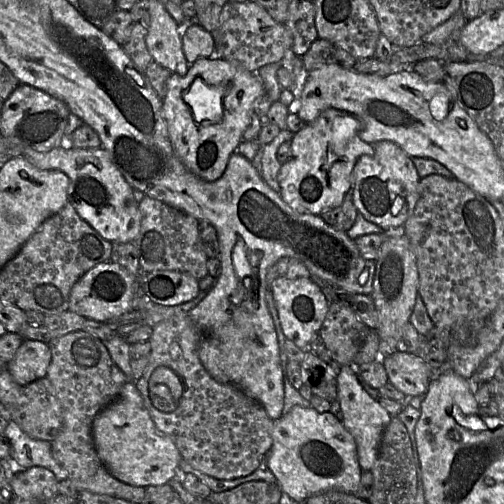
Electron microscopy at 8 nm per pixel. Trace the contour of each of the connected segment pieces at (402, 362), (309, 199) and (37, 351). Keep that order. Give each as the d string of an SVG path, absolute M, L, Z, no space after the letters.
M397 350L380 358L388 376L388 382L407 398L425 395L433 379L432 369L418 356Z
M334 108L322 111L312 122L296 132L291 139L291 153L281 165L278 173L280 196L291 208L299 213L321 215L325 210L335 208L343 203L346 193L353 184L353 171L358 158L373 155L373 144L360 138L361 121L353 114Z
M24 340L7 364L7 371L17 384L26 386L46 377L50 362L51 349L47 343Z

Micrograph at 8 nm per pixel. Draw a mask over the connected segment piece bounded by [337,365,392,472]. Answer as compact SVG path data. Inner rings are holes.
M353 365L341 366L337 376L337 400L343 413L342 423L356 442L359 465L362 471L370 472L378 456L382 435L392 416L363 389Z

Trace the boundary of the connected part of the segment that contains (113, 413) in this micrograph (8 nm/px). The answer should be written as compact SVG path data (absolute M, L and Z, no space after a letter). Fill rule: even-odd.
M135 381L126 382L118 397L93 420L96 452L107 470L118 480L147 488L167 484L178 475L182 456L173 441L153 422Z

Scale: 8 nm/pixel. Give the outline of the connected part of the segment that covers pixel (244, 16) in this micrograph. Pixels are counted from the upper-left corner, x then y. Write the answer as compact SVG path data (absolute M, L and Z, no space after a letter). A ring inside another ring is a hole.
M228 1L222 9L219 28L211 34L215 42L215 58L235 62L251 72L281 61L292 45L292 35L286 25L275 21L262 6L253 1Z

